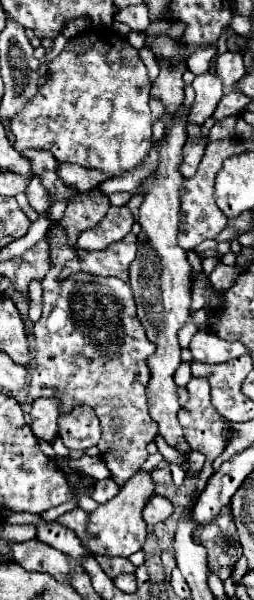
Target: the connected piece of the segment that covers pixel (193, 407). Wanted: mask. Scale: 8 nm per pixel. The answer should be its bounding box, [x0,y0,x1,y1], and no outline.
[179,378,227,494]

